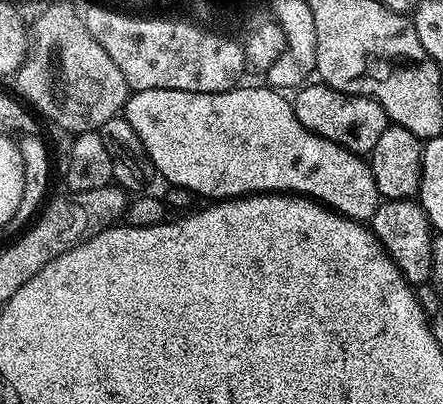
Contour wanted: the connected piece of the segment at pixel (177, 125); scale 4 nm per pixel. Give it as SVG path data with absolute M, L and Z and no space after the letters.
M239 85L220 93L188 93L180 89L144 89L126 100L124 118L136 133L150 158L153 170L167 179L167 184L187 187L206 201L236 199L259 193L289 193L317 199L323 207L347 215L350 219L369 221L376 213L380 196L372 169L357 150L342 147L310 131L296 117L294 104L283 92L272 87Z

